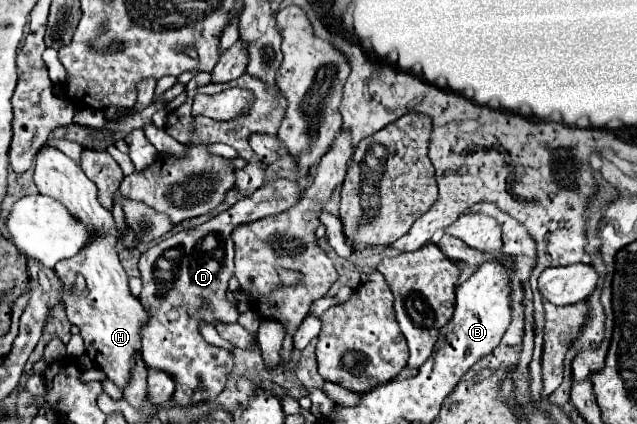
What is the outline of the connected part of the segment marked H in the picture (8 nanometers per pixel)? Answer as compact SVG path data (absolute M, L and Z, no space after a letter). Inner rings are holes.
M45 145L39 149L33 179L41 195L49 195L61 201L75 217L87 223L93 231L93 239L89 241L89 245L79 255L59 261L55 265L55 271L67 287L73 283L75 275L85 277L87 295L83 297L69 293L63 299L67 307L67 319L75 327L79 327L79 335L85 341L85 353L103 369L103 373L119 389L125 389L125 383L129 385L131 381L133 357L141 351L141 327L147 323L147 313L141 301L131 295L127 283L129 277L115 253L119 235L117 229L113 229L113 215L107 209L103 209L97 201L97 187L91 179L87 179L79 161L73 161L55 147Z

